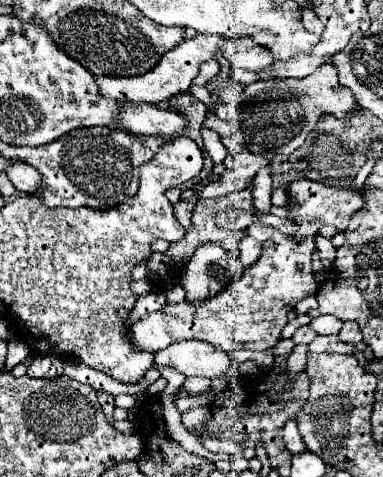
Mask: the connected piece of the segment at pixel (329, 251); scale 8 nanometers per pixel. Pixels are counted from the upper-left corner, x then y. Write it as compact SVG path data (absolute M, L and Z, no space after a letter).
M322 235L316 236L318 250L321 251L321 263L326 271L332 270L336 258L336 248Z

